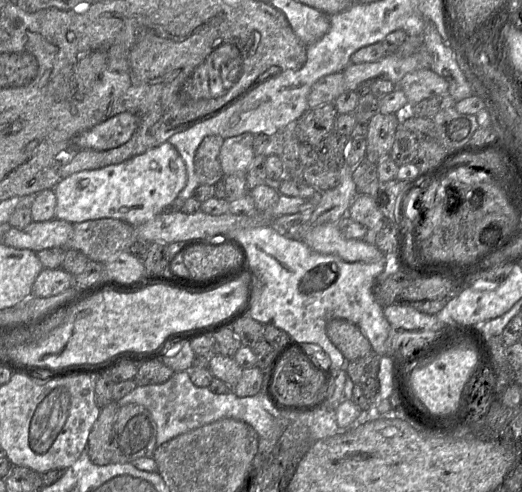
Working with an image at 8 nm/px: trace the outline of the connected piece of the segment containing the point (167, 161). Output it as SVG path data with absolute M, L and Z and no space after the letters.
M164 142L125 162L80 171L60 181L53 189L55 218L72 224L114 218L137 227L162 213L178 197L186 182L183 159L173 145Z

